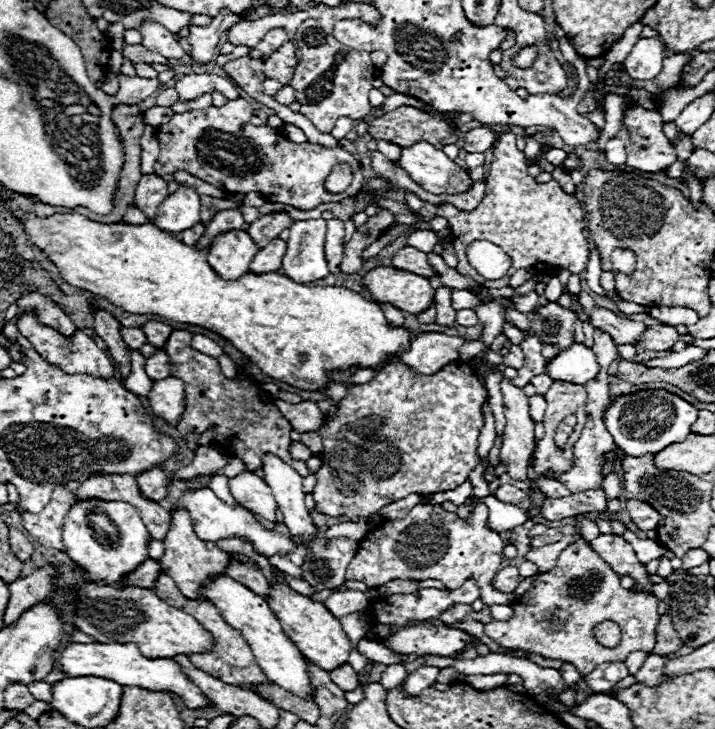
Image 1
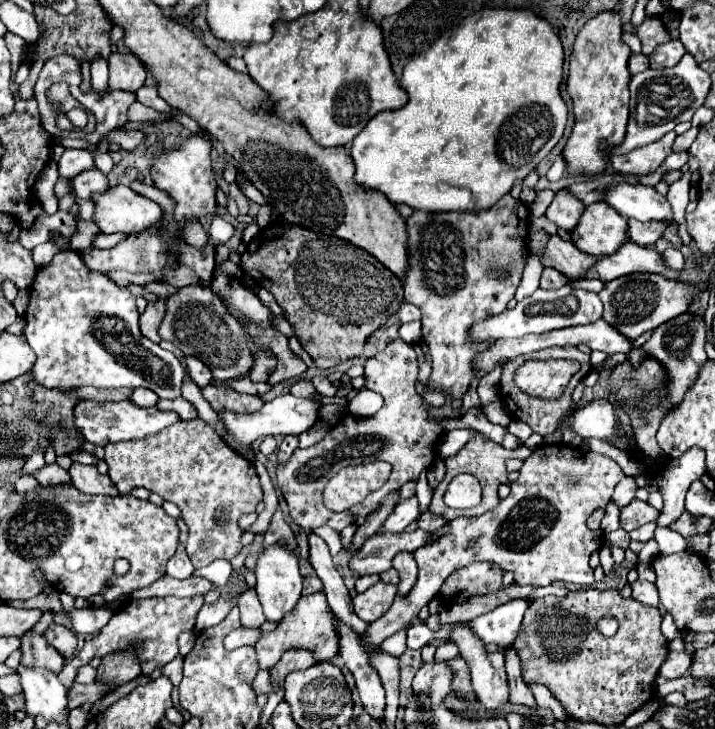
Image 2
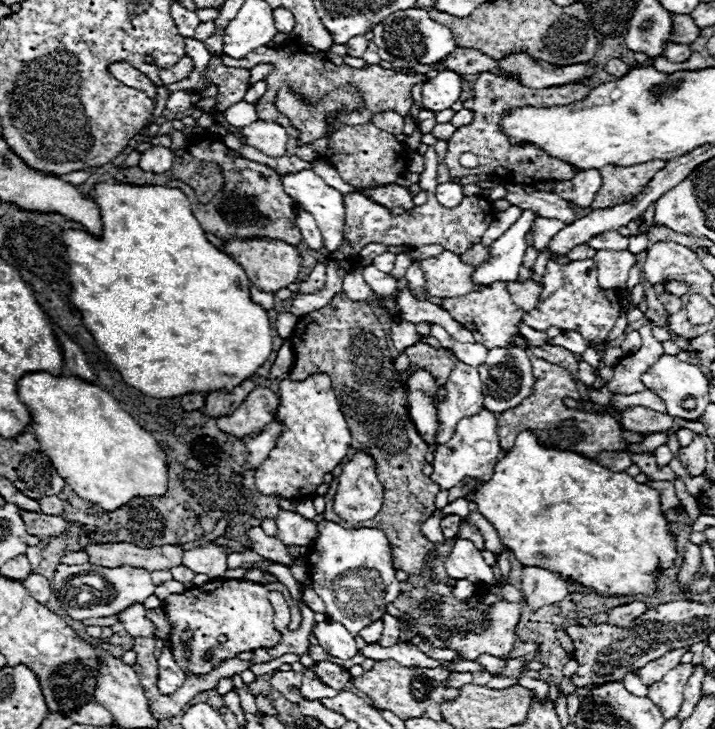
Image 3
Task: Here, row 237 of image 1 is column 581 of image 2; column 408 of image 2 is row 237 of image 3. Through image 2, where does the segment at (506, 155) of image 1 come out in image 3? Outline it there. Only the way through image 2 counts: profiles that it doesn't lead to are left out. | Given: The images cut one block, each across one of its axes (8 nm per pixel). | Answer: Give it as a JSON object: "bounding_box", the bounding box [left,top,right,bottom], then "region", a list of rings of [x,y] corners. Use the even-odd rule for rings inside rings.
{"bounding_box":[586,232,628,250],"region":[[[602,232],[586,244],[594,250],[628,250],[628,238],[620,236],[618,232]]]}

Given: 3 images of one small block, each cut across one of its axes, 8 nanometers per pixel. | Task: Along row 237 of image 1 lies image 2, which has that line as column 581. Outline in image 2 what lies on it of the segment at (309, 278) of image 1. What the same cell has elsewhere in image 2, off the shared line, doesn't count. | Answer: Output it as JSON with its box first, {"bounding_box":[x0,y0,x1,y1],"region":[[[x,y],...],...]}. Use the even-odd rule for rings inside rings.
{"bounding_box":[472,286,602,342],"region":[[[568,286],[558,290],[542,290],[538,288],[532,296],[520,300],[512,310],[504,310],[500,316],[488,318],[484,322],[476,322],[472,328],[472,340],[484,342],[488,338],[518,338],[526,334],[542,334],[558,328],[578,326],[578,324],[590,324],[602,318],[602,302],[596,292],[588,290],[572,290]]]}

